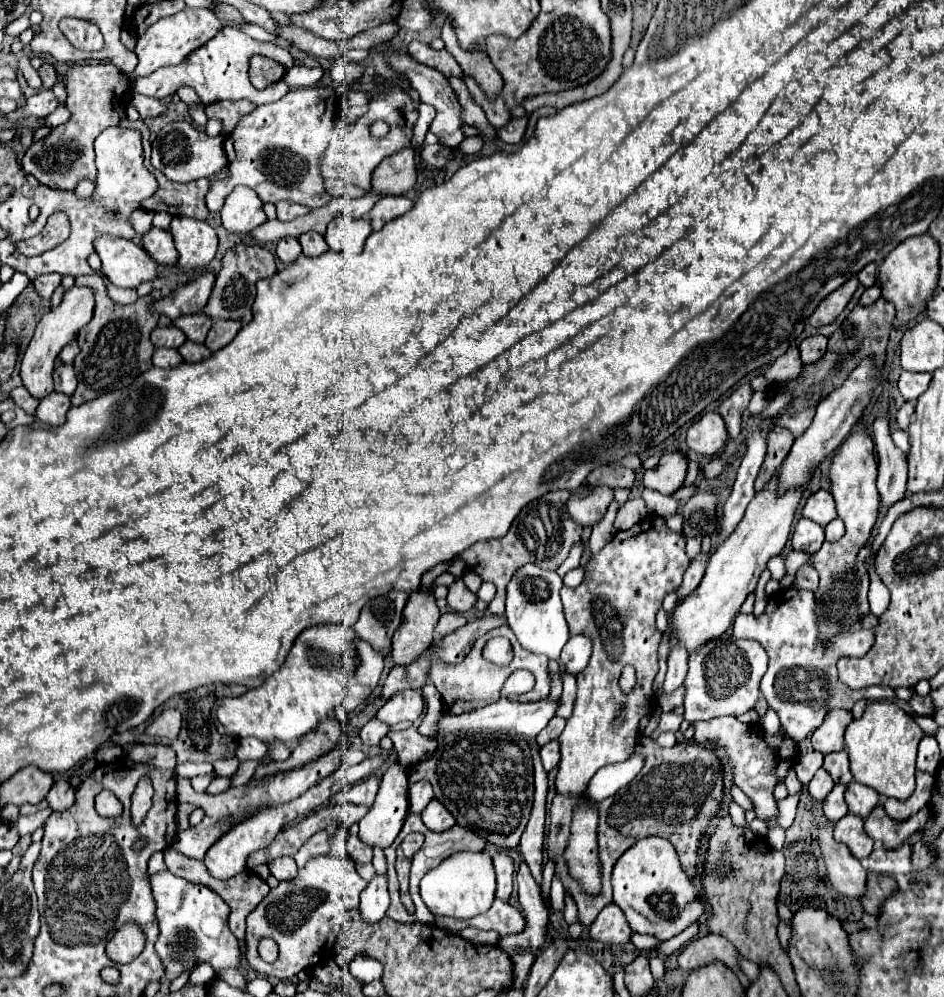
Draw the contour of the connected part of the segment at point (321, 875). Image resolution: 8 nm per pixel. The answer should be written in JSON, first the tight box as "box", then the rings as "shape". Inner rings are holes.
{"box":[246,855,366,981],"shape":[[[330,855],[312,857],[306,867],[298,869],[298,877],[280,883],[272,889],[260,905],[248,915],[246,929],[246,959],[248,963],[270,977],[290,981],[300,971],[314,967],[322,955],[324,945],[330,935],[332,915],[346,915],[360,903],[360,893],[366,889],[366,881],[356,873],[350,859],[338,859]],[[260,937],[272,937],[278,943],[280,957],[274,963],[266,963],[256,955],[256,945]]]}

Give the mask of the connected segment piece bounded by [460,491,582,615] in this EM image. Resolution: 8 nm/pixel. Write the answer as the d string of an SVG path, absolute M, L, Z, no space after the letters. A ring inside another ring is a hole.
M552 491L542 495L540 499L526 505L520 515L514 519L510 531L500 539L488 539L478 541L472 547L468 547L460 557L466 561L466 565L476 571L482 581L492 581L496 585L496 597L490 601L488 611L494 615L504 615L504 599L506 599L506 585L512 579L514 571L518 567L524 567L526 563L542 563L544 569L556 571L564 559L568 557L574 543L580 541L582 525L574 523L566 511L566 501L570 497L570 491Z

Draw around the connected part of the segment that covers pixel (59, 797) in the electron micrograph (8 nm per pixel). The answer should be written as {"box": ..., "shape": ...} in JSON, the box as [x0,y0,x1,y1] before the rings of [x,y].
{"box":[46,777,74,811],"shape":[[[68,777],[56,779],[54,787],[46,795],[46,801],[50,803],[52,811],[66,811],[74,803],[74,787],[68,783]]]}

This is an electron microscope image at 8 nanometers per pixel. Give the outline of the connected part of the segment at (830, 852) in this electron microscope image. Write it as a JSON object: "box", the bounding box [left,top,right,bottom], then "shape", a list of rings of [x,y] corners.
{"box":[818,823,866,899],"shape":[[[832,823],[818,827],[818,835],[820,835],[820,849],[826,861],[828,879],[832,887],[848,899],[862,899],[862,895],[866,895],[864,865],[850,855],[846,845],[834,841]]]}

